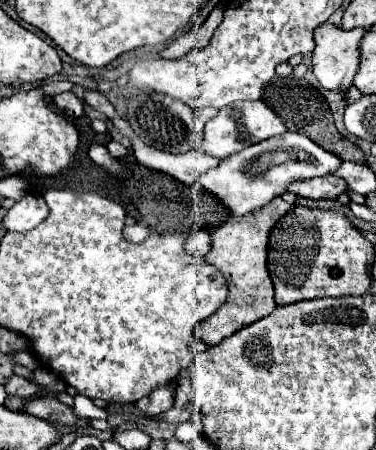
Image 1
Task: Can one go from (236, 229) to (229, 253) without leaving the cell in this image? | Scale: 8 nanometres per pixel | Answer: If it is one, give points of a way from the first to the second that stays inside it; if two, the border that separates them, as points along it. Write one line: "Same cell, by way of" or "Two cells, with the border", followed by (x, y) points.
Same cell, by way of (231, 241)

